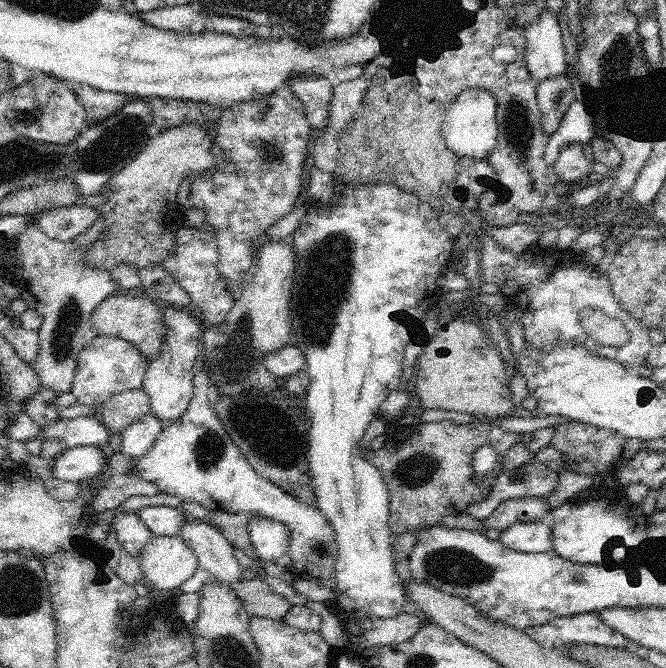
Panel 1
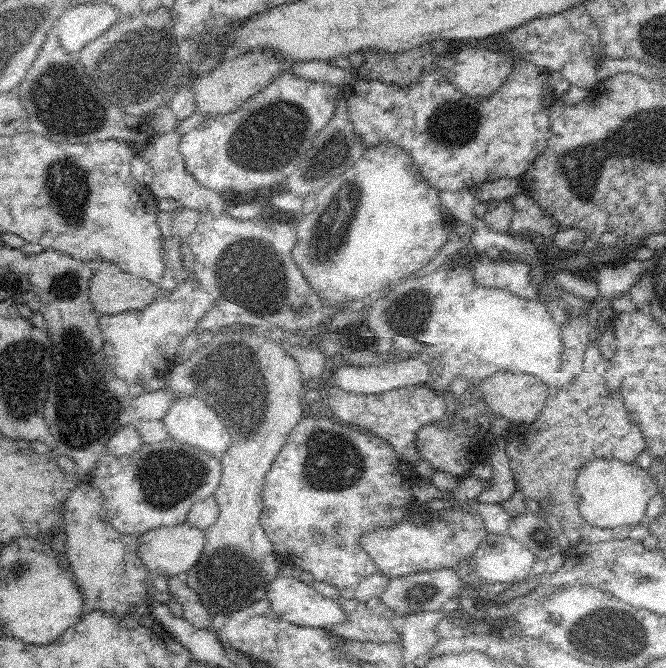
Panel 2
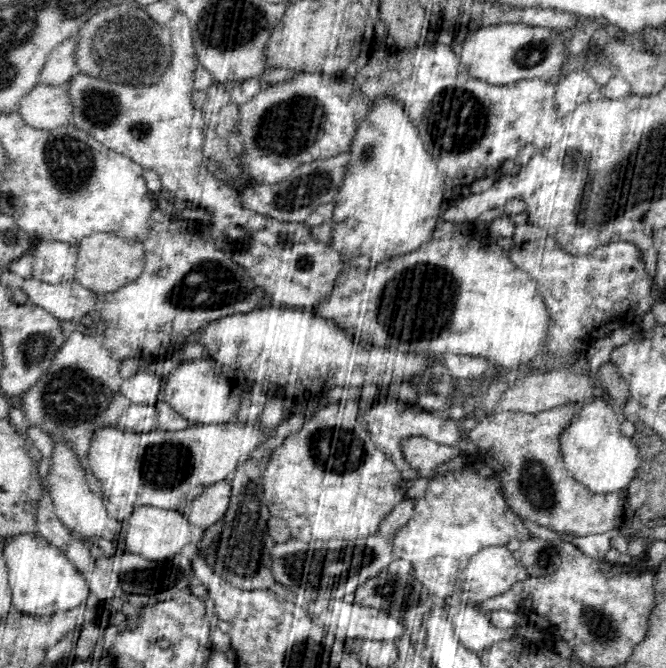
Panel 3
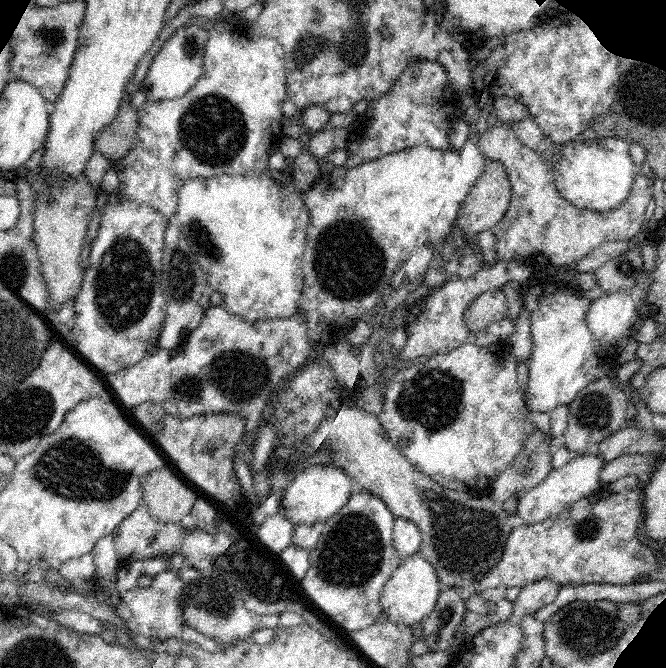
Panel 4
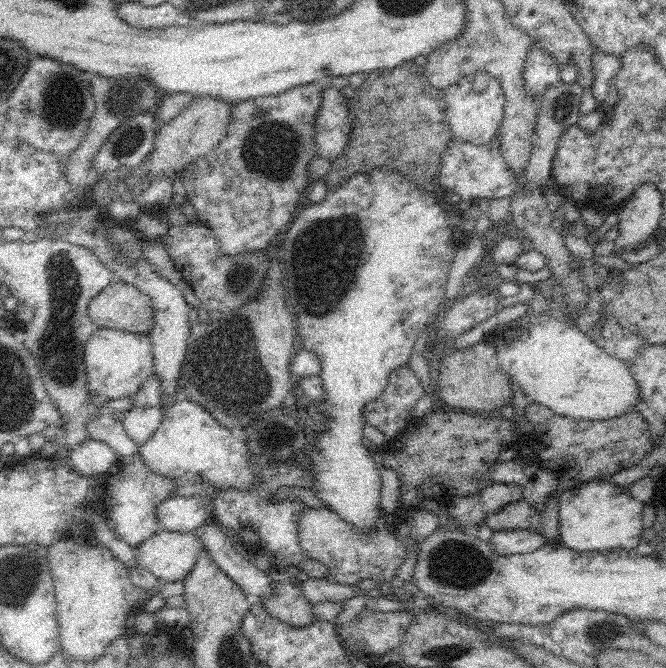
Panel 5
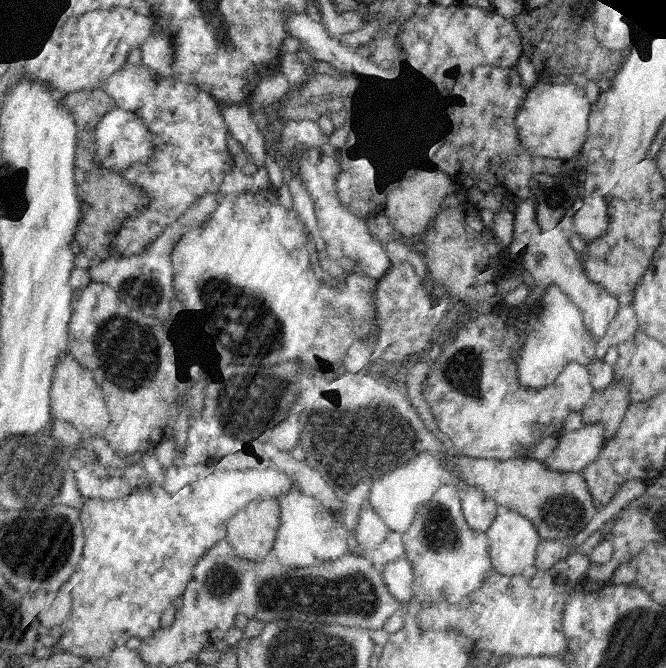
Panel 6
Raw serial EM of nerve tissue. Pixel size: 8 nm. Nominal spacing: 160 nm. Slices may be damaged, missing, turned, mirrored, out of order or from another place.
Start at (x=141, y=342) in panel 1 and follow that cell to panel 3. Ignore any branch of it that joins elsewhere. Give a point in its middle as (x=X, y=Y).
(x=106, y=262)

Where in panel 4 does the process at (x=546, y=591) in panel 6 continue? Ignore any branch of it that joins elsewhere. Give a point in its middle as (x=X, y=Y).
(x=379, y=650)

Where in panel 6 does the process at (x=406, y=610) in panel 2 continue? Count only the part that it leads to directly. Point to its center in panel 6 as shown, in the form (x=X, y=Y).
(x=547, y=255)

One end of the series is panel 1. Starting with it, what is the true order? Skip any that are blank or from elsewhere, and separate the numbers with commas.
1, 5, 6, 2, 4, 3

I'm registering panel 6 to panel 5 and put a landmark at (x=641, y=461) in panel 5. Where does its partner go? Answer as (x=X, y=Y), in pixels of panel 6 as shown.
(x=522, y=72)

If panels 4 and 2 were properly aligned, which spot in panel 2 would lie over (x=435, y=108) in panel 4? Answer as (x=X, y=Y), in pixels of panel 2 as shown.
(x=583, y=299)

